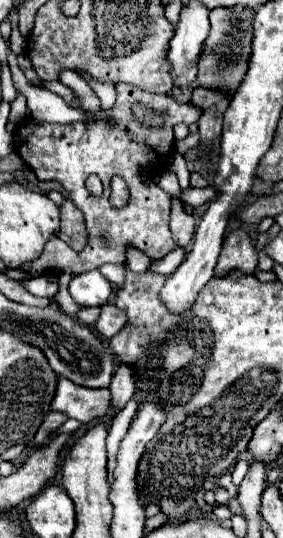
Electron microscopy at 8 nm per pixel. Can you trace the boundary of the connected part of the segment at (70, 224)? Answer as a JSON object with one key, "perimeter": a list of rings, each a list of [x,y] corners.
{"perimeter":[[[68,200],[62,206],[58,238],[64,240],[76,252],[82,252],[82,248],[88,242],[88,230],[84,224],[84,214],[80,214],[80,210]]]}

